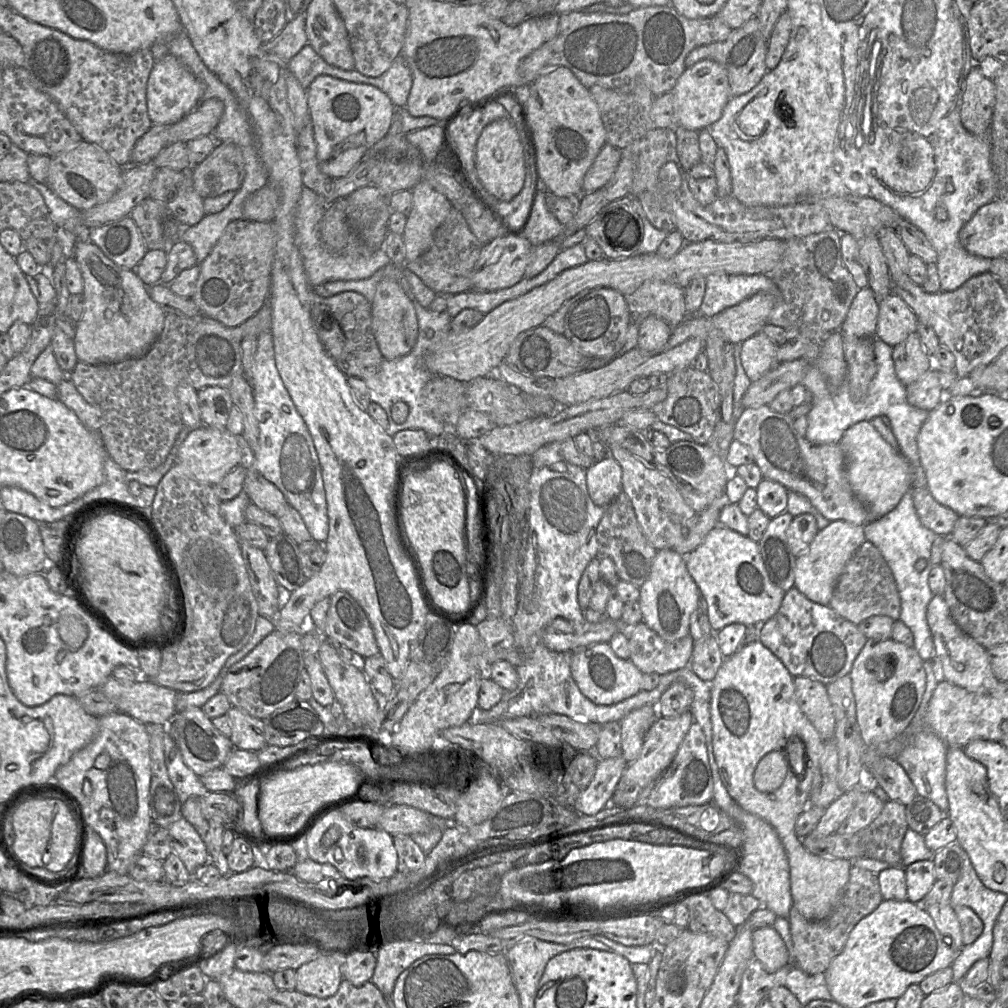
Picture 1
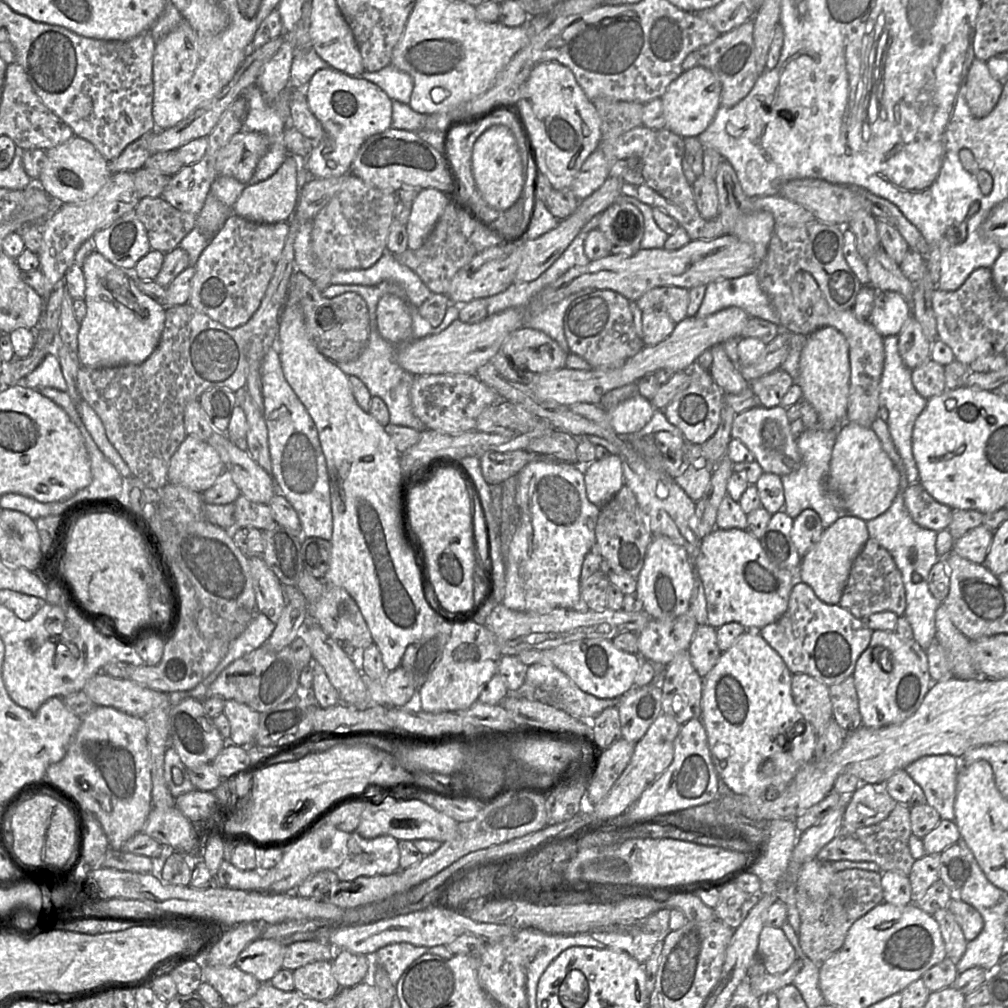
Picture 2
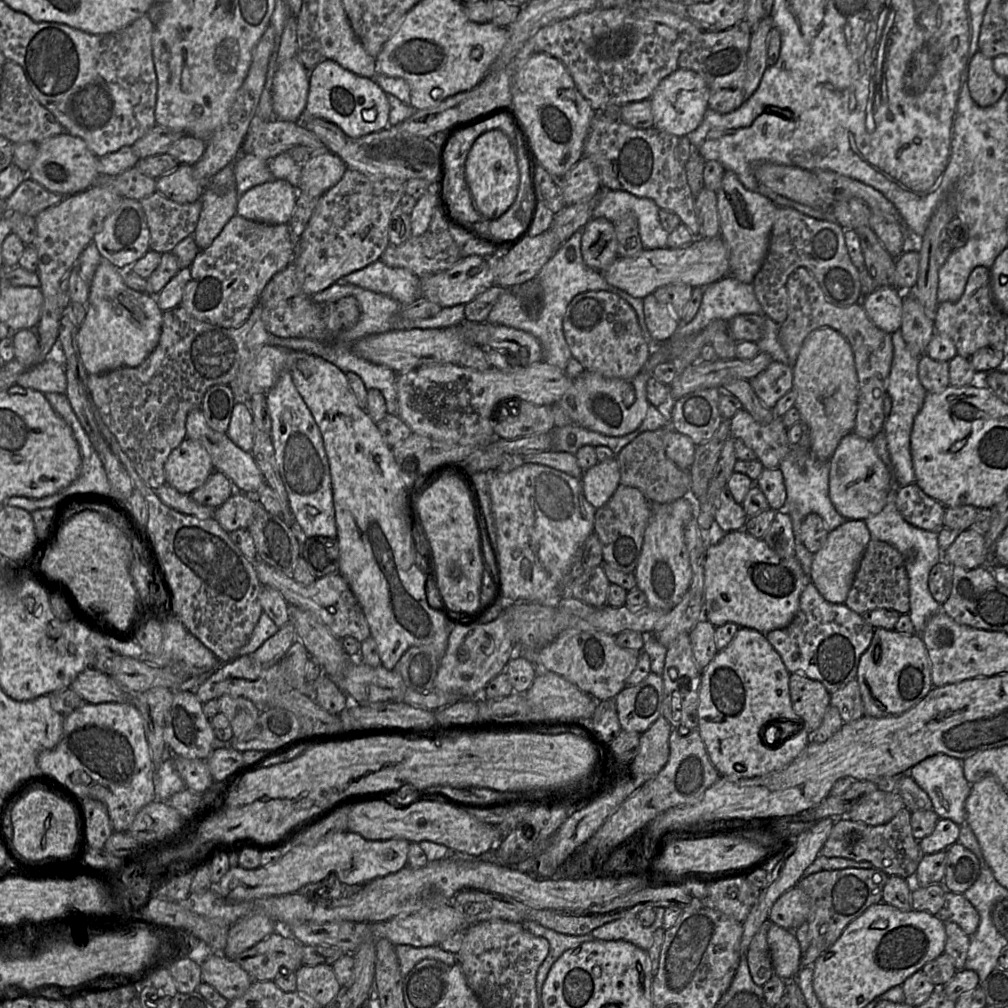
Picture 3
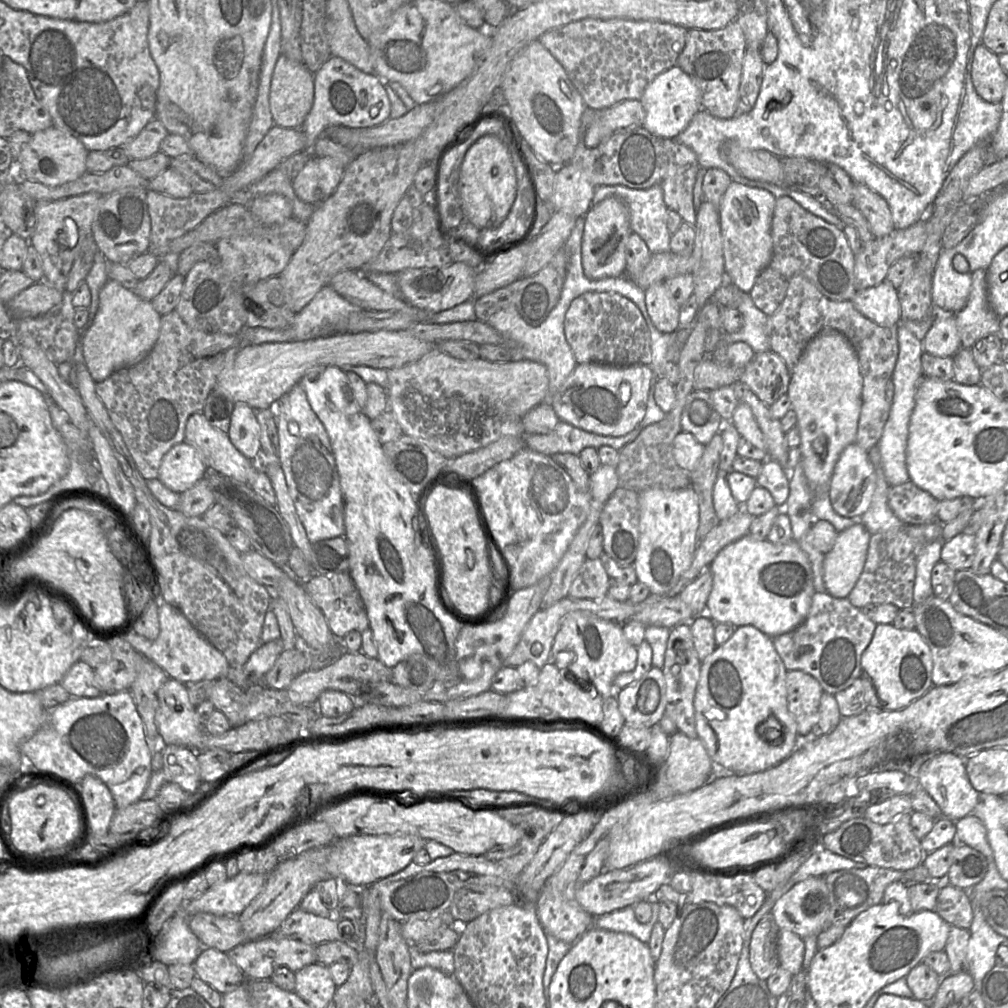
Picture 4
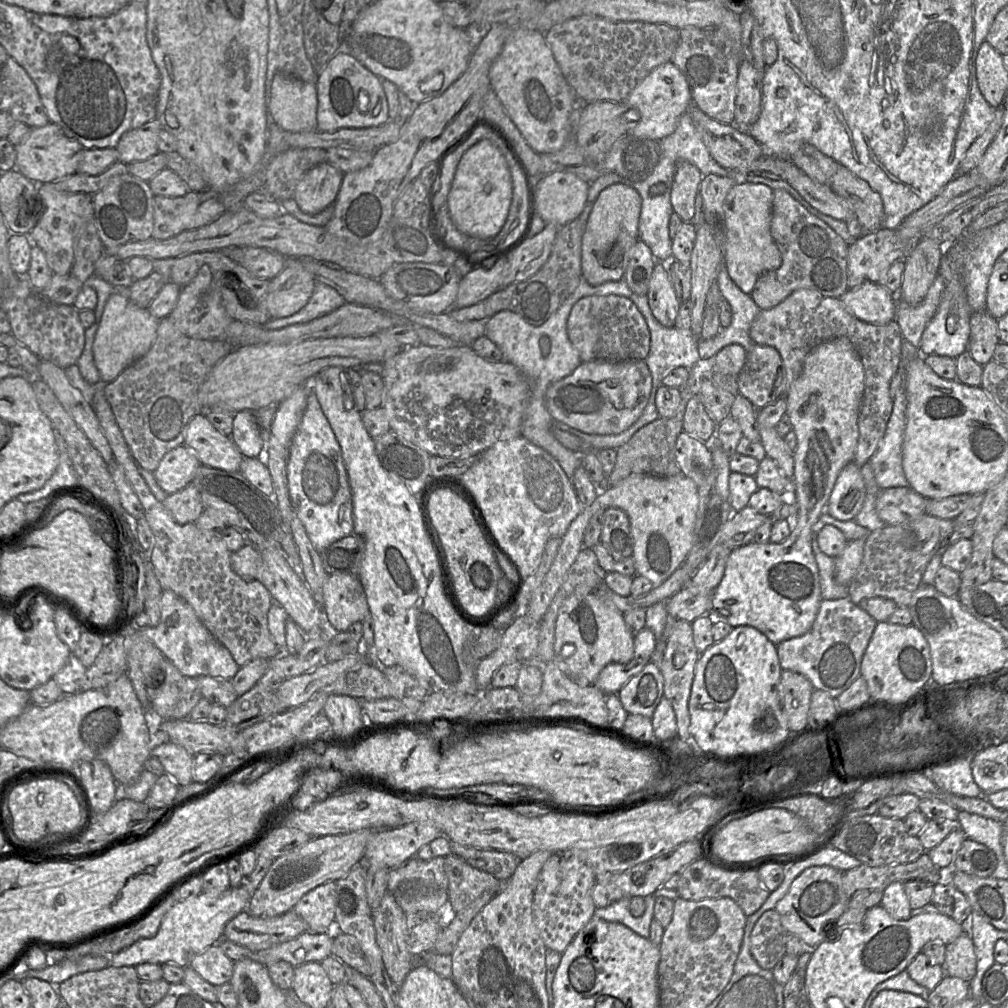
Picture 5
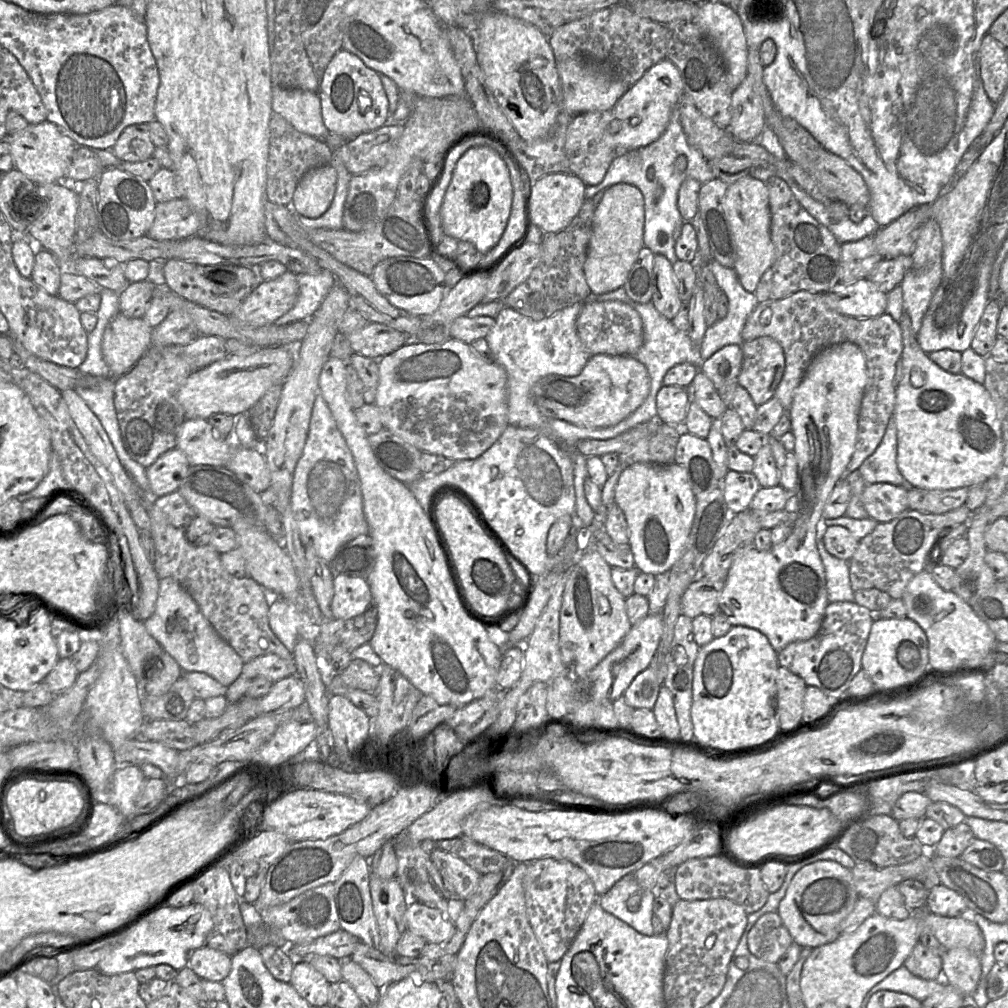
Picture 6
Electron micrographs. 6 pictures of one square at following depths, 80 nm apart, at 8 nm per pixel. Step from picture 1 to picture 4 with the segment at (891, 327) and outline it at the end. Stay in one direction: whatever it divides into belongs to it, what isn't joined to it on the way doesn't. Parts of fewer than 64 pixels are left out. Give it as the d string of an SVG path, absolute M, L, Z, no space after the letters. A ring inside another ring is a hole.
M886 280L877 286L858 290L851 302L860 313L882 327L898 325L901 321L898 289Z

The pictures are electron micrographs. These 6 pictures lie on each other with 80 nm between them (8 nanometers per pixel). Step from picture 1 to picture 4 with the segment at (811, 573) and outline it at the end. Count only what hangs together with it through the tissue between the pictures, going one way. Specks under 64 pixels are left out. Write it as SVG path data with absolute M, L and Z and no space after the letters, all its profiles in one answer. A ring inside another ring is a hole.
M861 522L838 532L833 547L824 555L822 577L825 592L847 598L865 564L871 534Z

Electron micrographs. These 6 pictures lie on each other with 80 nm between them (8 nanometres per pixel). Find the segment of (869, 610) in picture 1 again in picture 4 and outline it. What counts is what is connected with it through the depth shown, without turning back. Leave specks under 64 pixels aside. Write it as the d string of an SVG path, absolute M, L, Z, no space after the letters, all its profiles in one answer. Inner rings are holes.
M934 520L871 535L863 570L847 597L849 602L859 609L867 604L893 604L900 610L912 609L916 558L928 544L942 540L942 529L943 524Z

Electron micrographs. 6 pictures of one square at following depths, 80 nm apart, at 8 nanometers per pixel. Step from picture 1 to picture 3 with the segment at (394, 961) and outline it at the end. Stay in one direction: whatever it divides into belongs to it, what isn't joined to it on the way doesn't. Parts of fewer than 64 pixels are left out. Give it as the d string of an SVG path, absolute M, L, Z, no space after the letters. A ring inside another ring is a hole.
M406 944L396 945L395 952L399 961L402 978L404 978L417 963L424 959L436 959L449 966L457 962L456 955L444 951L438 945L429 947L413 947Z

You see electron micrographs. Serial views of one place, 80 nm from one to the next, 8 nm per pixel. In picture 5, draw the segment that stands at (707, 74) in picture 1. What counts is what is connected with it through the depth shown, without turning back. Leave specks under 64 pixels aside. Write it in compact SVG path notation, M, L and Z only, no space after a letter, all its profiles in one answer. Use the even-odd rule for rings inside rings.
M670 61L654 68L627 96L625 103L628 108L636 109L640 114L638 124L630 130L631 135L639 138L648 138L661 141L672 134L677 126L678 120L692 104L689 86L680 70Z

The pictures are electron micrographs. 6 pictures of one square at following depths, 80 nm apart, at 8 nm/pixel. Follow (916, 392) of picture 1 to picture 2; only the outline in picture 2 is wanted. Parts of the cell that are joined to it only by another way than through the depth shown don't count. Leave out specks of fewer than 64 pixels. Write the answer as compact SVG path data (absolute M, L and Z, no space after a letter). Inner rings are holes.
M927 360L912 371L912 383L916 391L925 399L942 395L945 390L945 366Z

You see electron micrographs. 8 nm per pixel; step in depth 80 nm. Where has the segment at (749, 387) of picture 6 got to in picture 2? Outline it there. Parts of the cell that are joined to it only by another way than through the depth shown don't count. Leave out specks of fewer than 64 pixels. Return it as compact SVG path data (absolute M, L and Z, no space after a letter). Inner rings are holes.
M778 368L750 382L750 385L758 403L769 409L781 405L783 397L794 383L794 379L785 370Z

